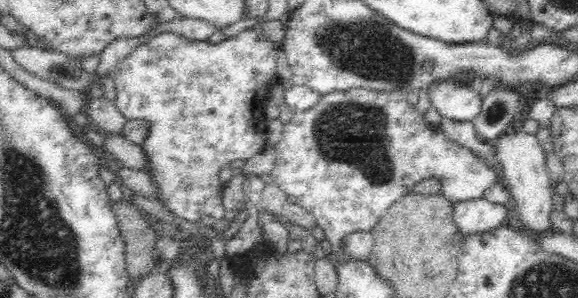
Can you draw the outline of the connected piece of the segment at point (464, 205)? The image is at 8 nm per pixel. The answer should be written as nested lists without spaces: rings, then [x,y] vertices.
[[[480,196],[479,198],[454,203],[454,222],[464,232],[482,233],[507,224],[508,209],[505,203],[496,203]]]

